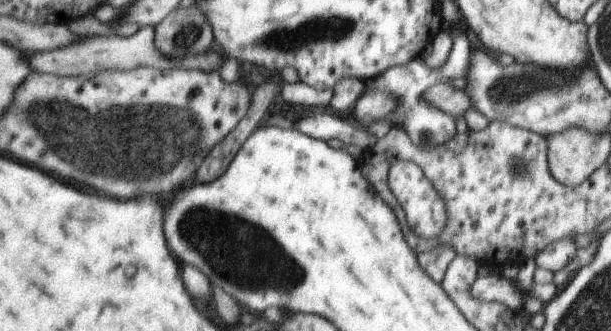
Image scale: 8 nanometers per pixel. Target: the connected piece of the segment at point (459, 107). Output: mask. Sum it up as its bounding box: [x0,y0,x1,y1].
[422,82,473,116]

